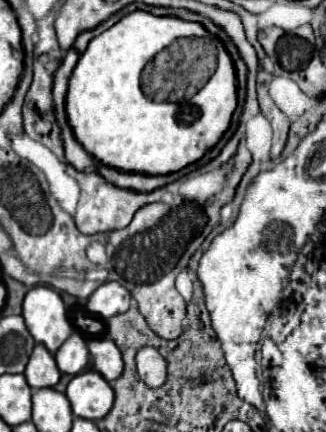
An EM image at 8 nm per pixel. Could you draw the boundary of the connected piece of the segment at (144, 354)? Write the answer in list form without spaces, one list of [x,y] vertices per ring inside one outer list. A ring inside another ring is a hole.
[[[144,347],[136,355],[138,375],[148,387],[160,387],[166,381],[166,361],[154,347]]]

